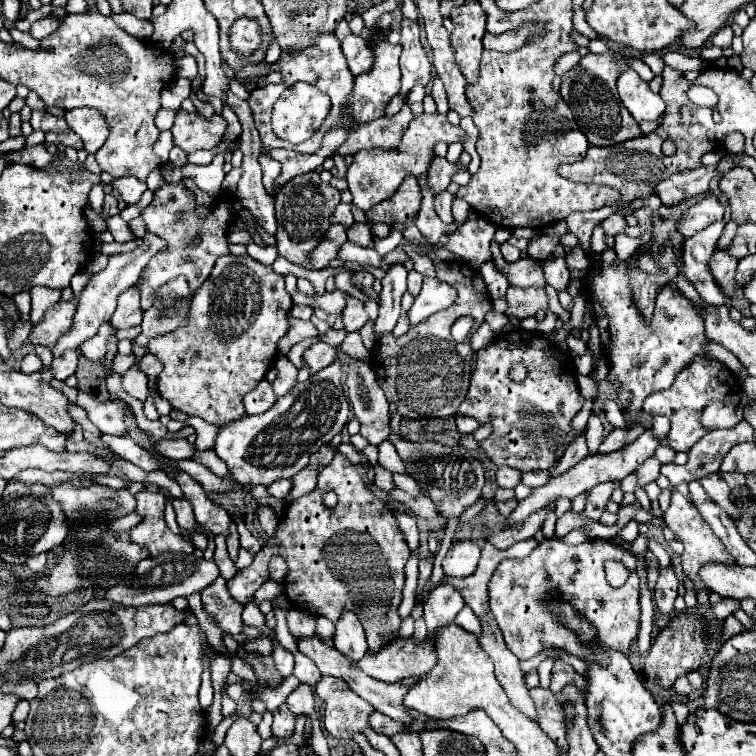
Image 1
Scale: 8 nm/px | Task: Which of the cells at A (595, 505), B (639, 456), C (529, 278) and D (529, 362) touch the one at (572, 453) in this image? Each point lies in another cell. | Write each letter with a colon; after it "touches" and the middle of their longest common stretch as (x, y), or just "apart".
A: apart
B: touches (569, 468)
C: apart
D: touches (564, 452)

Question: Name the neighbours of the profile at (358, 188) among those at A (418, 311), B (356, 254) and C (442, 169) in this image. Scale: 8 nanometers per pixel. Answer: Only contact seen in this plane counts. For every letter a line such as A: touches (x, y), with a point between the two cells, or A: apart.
A: apart
B: apart
C: touches (430, 164)

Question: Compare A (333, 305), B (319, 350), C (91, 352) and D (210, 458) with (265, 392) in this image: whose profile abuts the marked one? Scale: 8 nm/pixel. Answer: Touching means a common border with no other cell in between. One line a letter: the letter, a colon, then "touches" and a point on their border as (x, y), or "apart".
A: apart
B: apart
C: apart
D: apart

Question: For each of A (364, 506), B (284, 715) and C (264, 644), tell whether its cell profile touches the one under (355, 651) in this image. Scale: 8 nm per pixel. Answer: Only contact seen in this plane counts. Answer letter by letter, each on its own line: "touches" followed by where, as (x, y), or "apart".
A: touches (360, 623)
B: apart
C: apart

